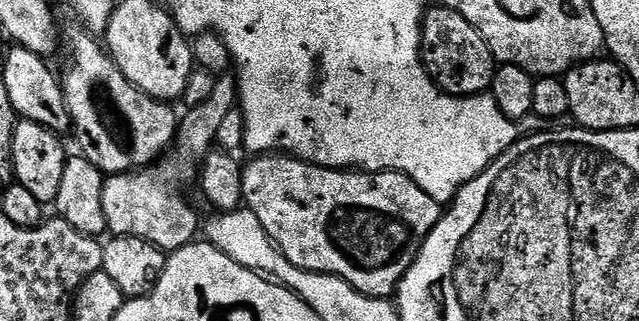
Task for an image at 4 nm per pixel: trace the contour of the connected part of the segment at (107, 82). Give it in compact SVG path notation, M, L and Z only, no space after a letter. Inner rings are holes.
M77 27L71 30L67 40L65 37L65 47L66 44L70 47L70 65L67 66L66 73L61 73L60 76L62 93L70 111L72 136L78 139L77 151L103 174L136 172L151 167L155 162L163 159L173 145L178 134L179 113L174 113L169 103L152 98L144 94L144 90L132 86L132 82L124 78L116 62L100 43L99 37L85 27Z

